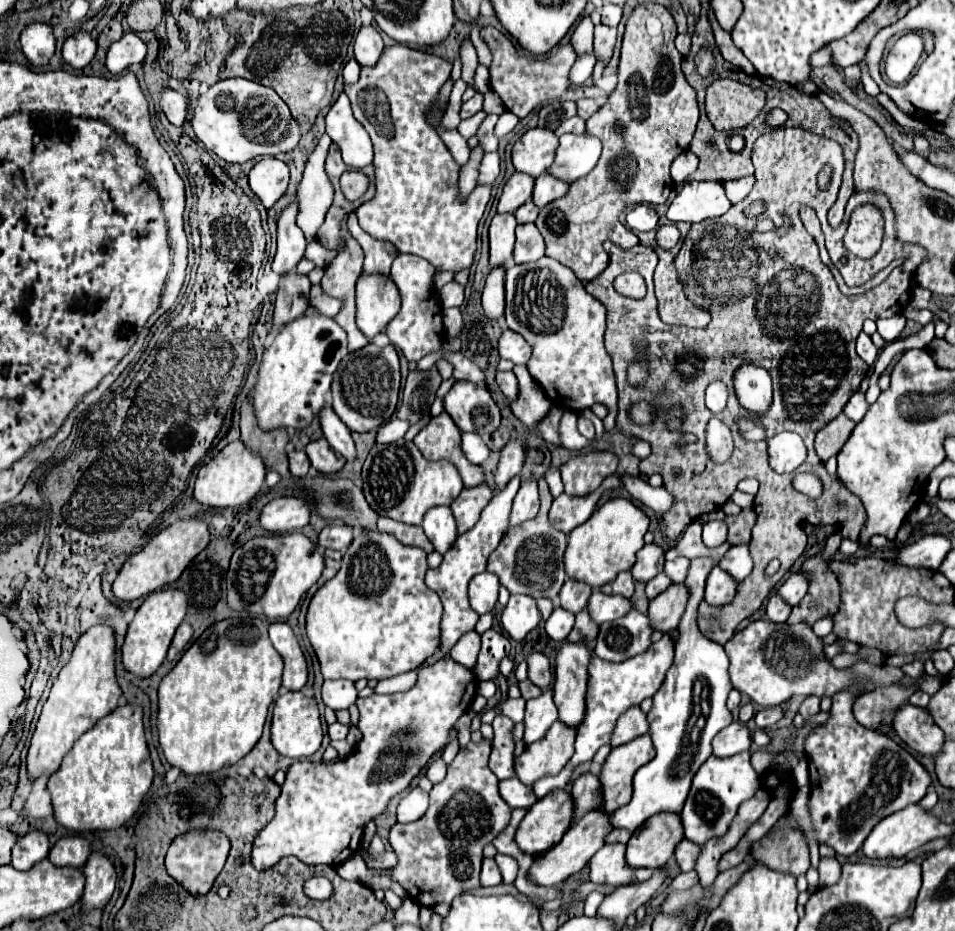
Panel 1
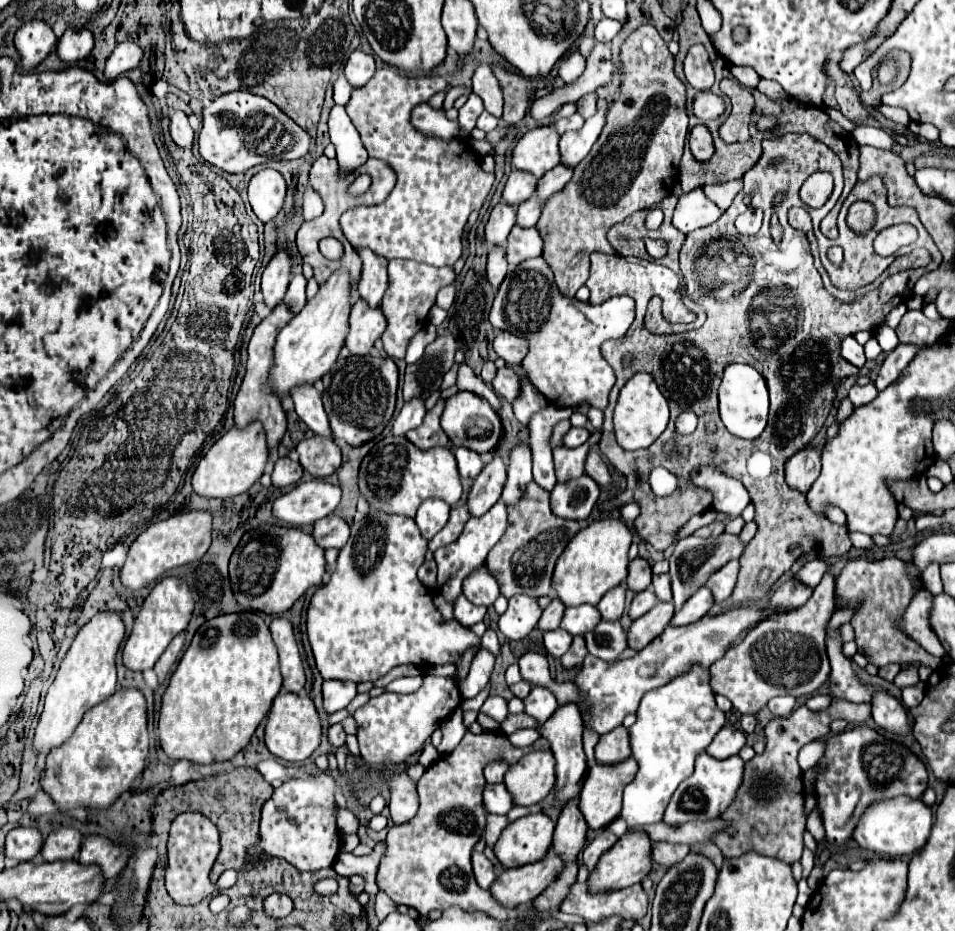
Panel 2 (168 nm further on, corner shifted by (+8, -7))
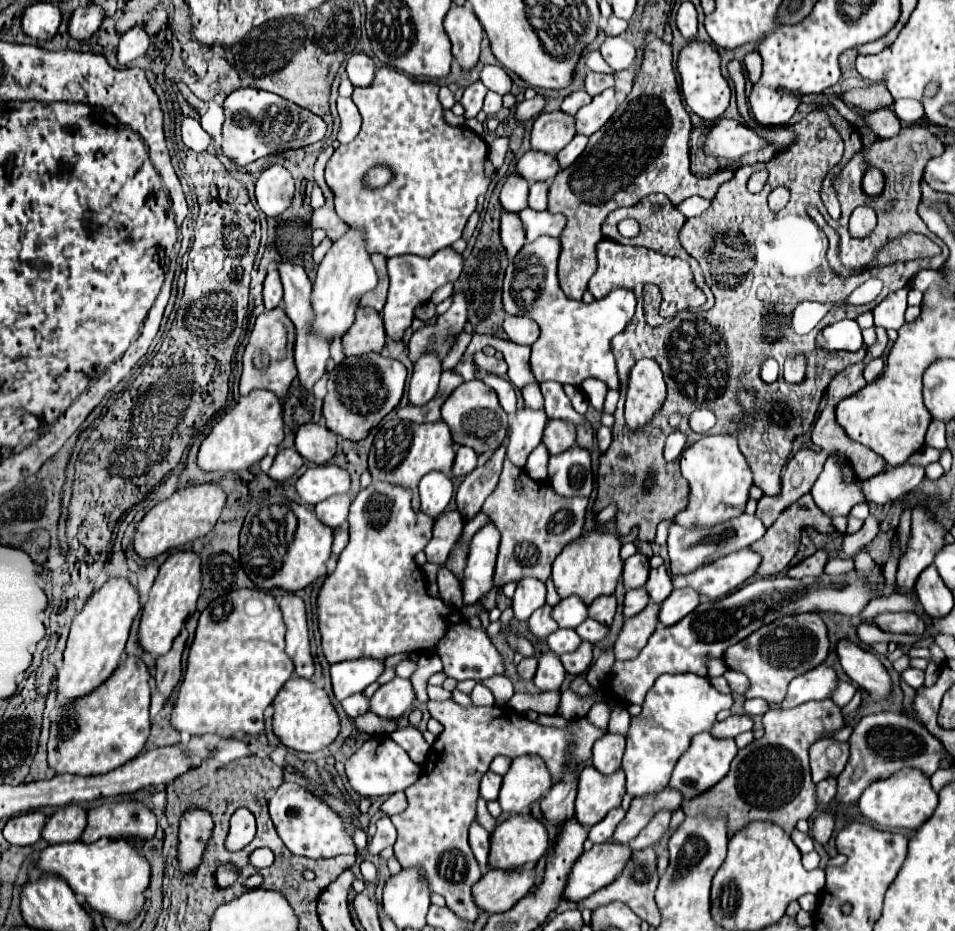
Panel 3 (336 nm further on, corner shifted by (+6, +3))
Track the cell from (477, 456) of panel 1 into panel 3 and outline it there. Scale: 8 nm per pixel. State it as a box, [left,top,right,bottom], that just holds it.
[453,447,477,477]

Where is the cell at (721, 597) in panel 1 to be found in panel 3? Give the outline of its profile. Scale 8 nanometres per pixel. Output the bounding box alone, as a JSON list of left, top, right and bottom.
[659,589,701,625]

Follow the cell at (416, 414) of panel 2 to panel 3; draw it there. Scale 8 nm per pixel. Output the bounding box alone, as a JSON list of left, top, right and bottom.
[409,355,441,405]

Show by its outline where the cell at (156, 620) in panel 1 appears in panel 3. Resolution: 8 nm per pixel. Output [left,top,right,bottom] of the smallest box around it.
[139,551,201,657]

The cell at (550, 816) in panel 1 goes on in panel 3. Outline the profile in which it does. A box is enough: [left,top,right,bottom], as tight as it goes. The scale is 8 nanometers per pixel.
[489,813,549,869]

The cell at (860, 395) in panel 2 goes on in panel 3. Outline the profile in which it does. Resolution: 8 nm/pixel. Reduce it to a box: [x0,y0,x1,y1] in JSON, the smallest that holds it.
[863,359,883,383]

